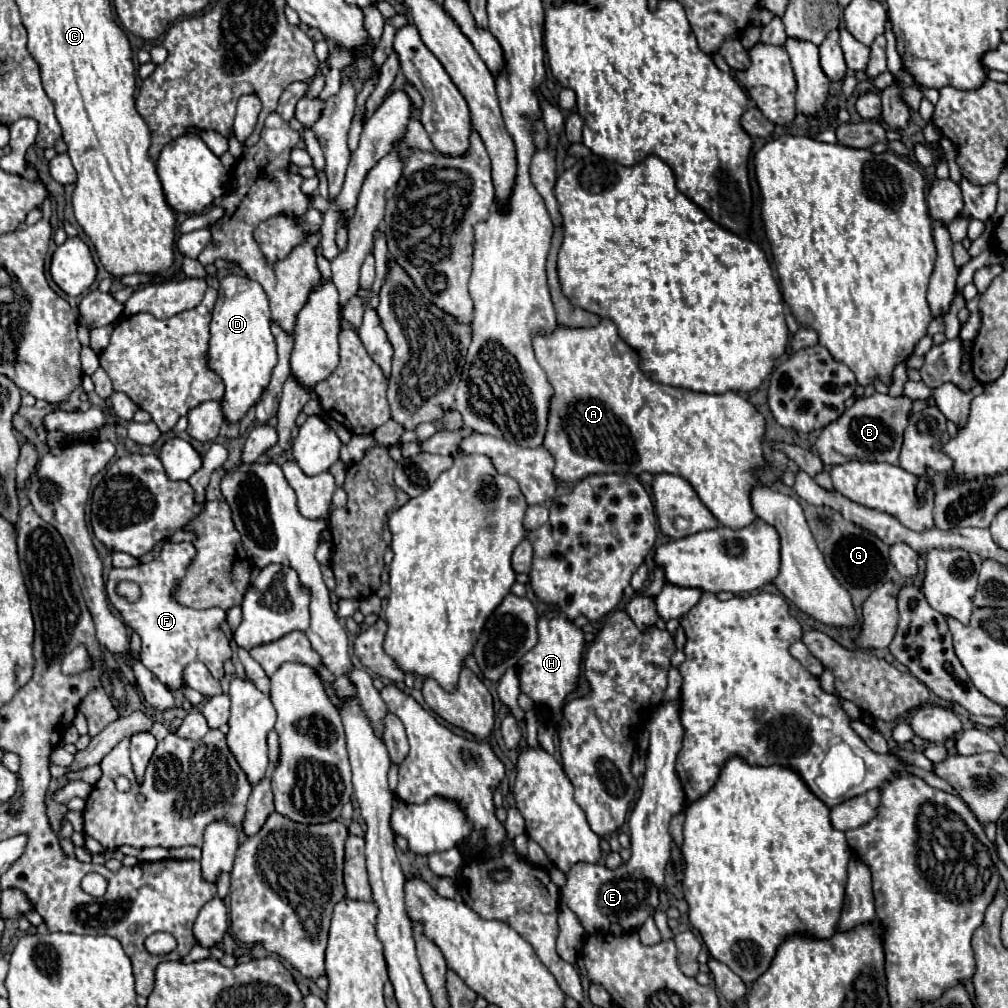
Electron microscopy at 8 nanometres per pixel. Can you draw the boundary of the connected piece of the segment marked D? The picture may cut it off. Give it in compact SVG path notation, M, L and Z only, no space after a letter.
M234 273L226 275L220 281L210 323L210 369L216 371L226 385L226 393L222 397L226 419L242 419L246 411L258 403L262 391L270 383L274 365L276 341L270 333L270 309L264 289L260 289L260 283L250 277Z

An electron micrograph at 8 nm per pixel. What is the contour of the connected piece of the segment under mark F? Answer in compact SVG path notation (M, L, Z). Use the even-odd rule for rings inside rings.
M166 539L160 549L160 555L154 557L150 563L138 563L128 569L112 569L106 583L110 603L120 611L122 619L142 639L140 661L170 689L180 689L184 685L182 671L190 661L202 661L212 675L224 675L222 665L232 655L228 639L220 631L220 623L226 619L226 611L220 607L192 609L180 605L172 595L172 589L180 585L194 557L196 547L192 543L174 543ZM124 579L134 581L142 589L142 597L136 603L130 603L116 591L116 585Z

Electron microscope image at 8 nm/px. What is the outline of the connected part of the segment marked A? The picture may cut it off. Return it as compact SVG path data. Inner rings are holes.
M600 319L596 327L584 329L558 325L552 333L536 333L532 347L554 387L544 447L556 459L554 475L558 479L580 481L594 473L672 473L692 483L694 491L720 525L740 529L756 519L750 505L750 491L758 483L752 477L752 469L762 465L764 417L754 405L734 391L708 395L654 383L642 373L640 355L626 345L610 319Z

